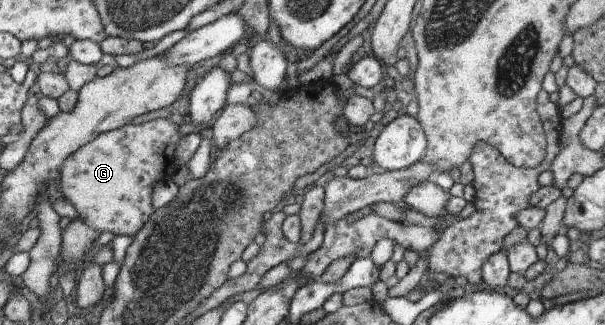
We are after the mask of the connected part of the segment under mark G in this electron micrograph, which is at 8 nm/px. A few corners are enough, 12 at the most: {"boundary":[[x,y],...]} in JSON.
{"boundary":[[177,119],[127,123],[64,160],[99,232],[134,235],[179,166]]}

